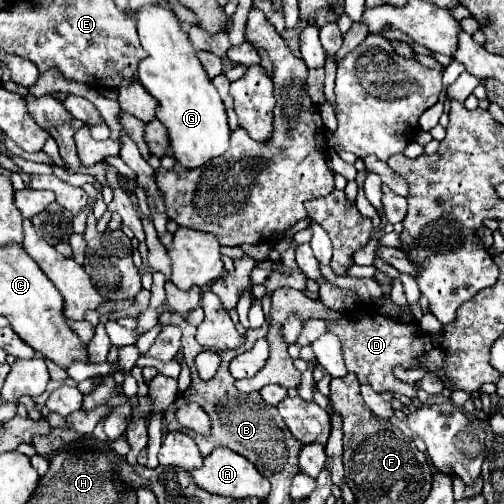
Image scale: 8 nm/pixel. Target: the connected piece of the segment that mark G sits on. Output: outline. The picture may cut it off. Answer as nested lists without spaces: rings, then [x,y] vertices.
[[[148,5],[146,9],[138,9],[134,13],[134,17],[136,17],[140,43],[146,51],[146,57],[138,63],[138,81],[144,85],[144,89],[160,105],[160,113],[156,117],[168,129],[170,145],[172,145],[176,161],[180,165],[184,165],[186,169],[194,169],[194,167],[204,165],[212,157],[220,157],[228,149],[228,139],[230,139],[230,129],[228,129],[228,121],[226,121],[224,103],[222,103],[216,87],[212,85],[210,77],[206,75],[204,67],[200,65],[200,59],[196,57],[196,51],[192,47],[192,41],[190,41],[188,33],[184,31],[182,21],[166,5]]]

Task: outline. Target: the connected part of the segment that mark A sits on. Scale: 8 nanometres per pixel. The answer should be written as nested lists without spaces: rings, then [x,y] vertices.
[[[216,447],[206,459],[204,465],[200,469],[190,471],[196,485],[200,485],[200,489],[222,495],[222,497],[232,497],[232,499],[248,499],[248,497],[258,497],[258,499],[266,499],[270,493],[270,485],[268,479],[262,477],[262,473],[254,467],[254,463],[250,463],[246,457],[230,451],[228,447]]]

